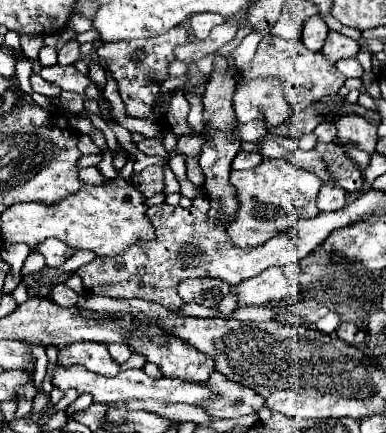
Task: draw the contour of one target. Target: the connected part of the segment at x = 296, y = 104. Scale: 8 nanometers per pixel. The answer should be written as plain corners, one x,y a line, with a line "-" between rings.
264,34
260,40
260,46
252,58
250,68
240,72
236,84
246,82
246,80
256,80
256,78
268,78
268,76
274,76
276,80
280,80
280,84
284,88
284,96
294,114
304,112
310,104
320,102
324,96
336,94
344,86
344,80
346,80
346,76
342,72
338,72
338,68
322,52
308,50
304,46
302,38
284,40
278,36

